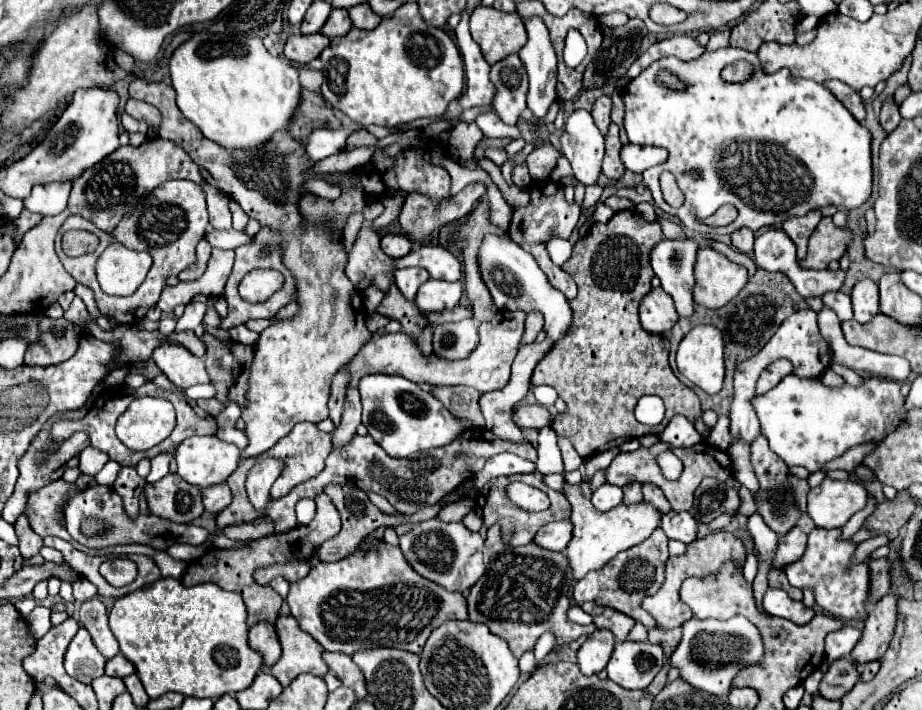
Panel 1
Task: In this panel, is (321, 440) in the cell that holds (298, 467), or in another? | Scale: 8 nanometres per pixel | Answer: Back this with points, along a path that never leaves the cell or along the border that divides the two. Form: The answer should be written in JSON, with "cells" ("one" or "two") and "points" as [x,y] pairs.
{"cells":"one","points":[[304,473]]}

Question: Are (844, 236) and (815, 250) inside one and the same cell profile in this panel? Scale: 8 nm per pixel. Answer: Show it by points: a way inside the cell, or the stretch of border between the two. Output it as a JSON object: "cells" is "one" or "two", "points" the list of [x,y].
{"cells":"one","points":[[830,241]]}

